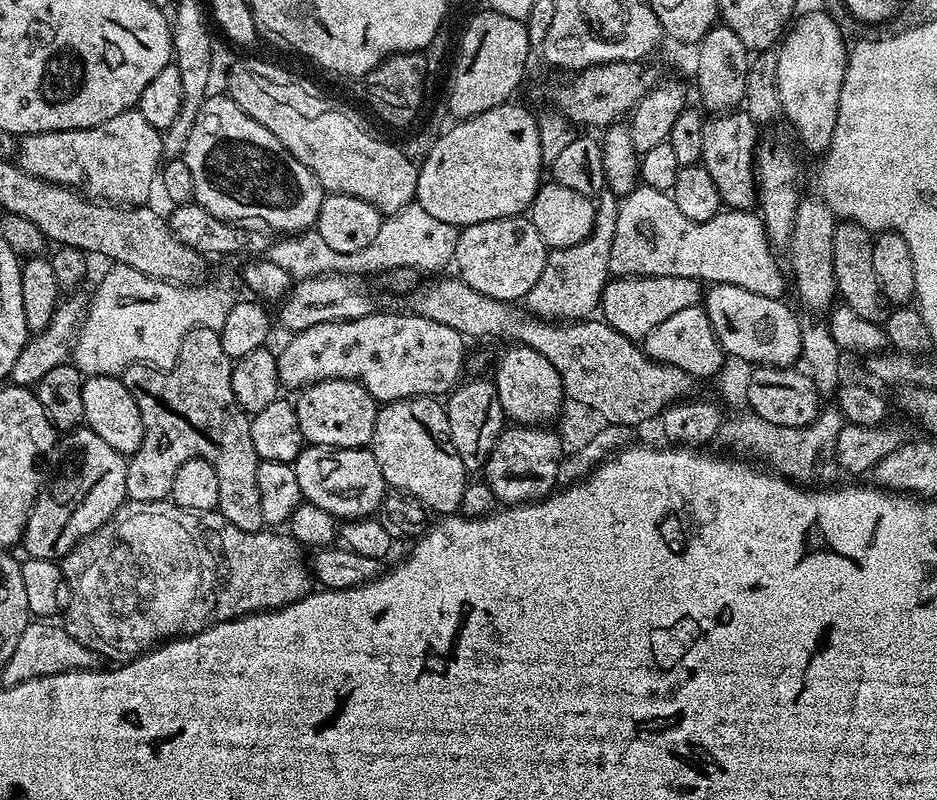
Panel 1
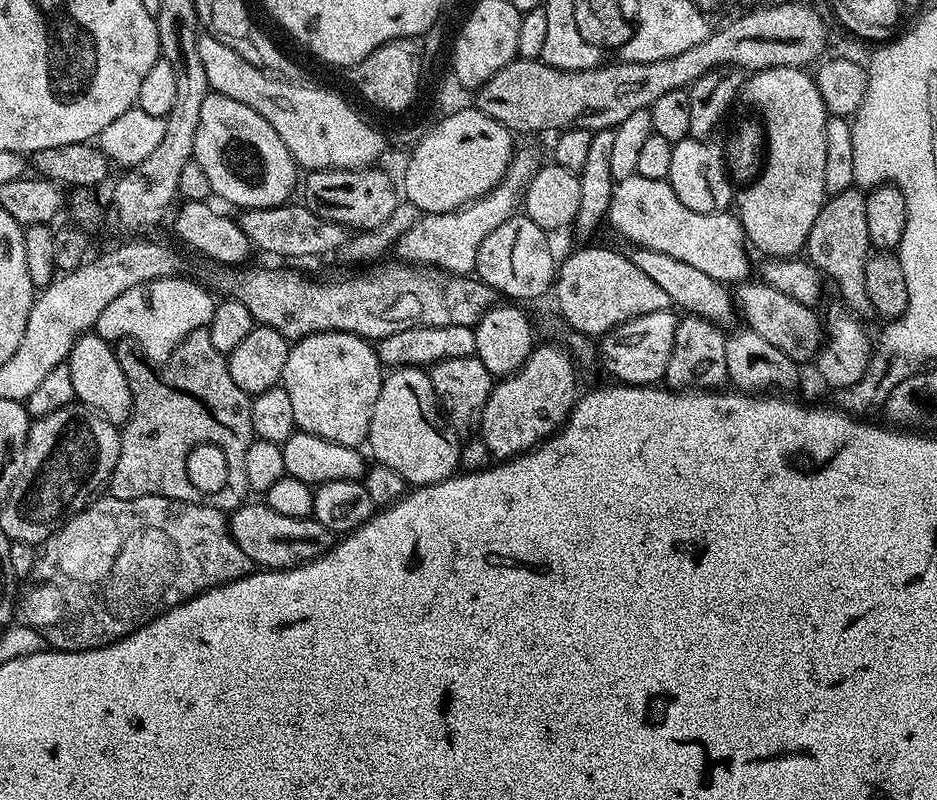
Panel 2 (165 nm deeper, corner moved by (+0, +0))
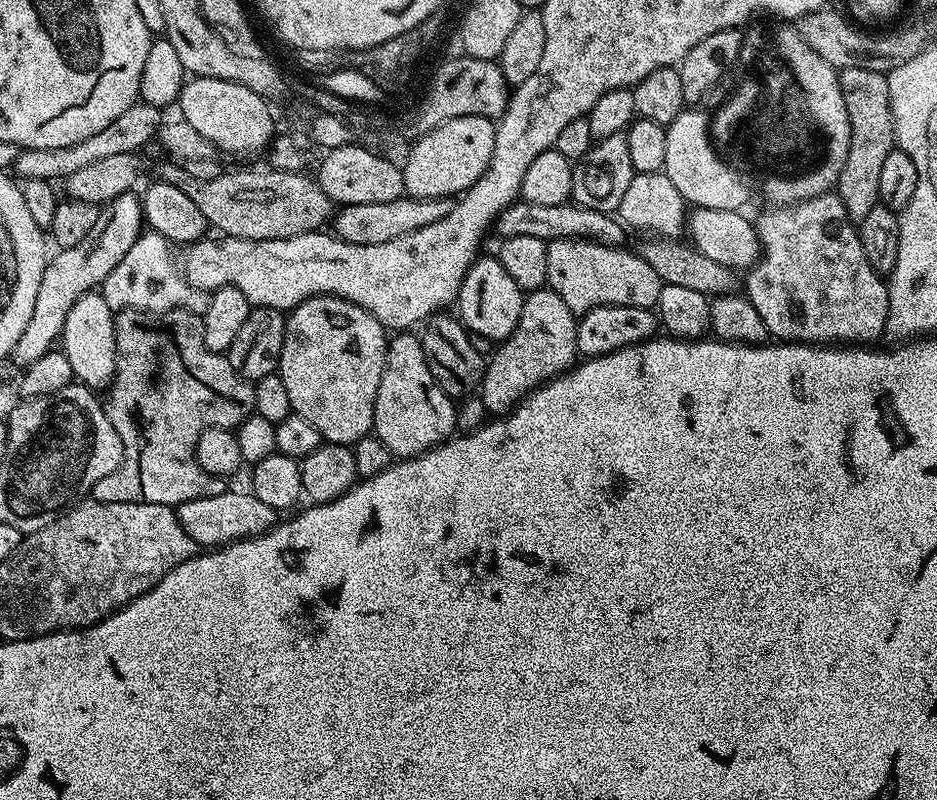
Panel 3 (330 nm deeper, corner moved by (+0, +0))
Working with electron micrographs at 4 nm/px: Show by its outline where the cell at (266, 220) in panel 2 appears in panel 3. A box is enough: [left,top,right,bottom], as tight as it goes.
[334,194,453,246]

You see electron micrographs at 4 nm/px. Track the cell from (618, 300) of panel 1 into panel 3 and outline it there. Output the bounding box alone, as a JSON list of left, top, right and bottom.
[546,240,664,318]

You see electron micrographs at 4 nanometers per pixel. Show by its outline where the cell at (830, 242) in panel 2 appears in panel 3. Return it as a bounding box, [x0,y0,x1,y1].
[834,69,896,222]

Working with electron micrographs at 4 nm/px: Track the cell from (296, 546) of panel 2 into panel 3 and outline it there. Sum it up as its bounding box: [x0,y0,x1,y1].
[176,490,278,550]

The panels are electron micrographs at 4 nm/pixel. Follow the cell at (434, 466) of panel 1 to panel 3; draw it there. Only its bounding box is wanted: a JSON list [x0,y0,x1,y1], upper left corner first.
[372,330,456,458]

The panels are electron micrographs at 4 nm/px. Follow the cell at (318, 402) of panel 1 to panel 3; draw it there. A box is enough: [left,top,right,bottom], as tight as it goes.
[278,296,389,444]

